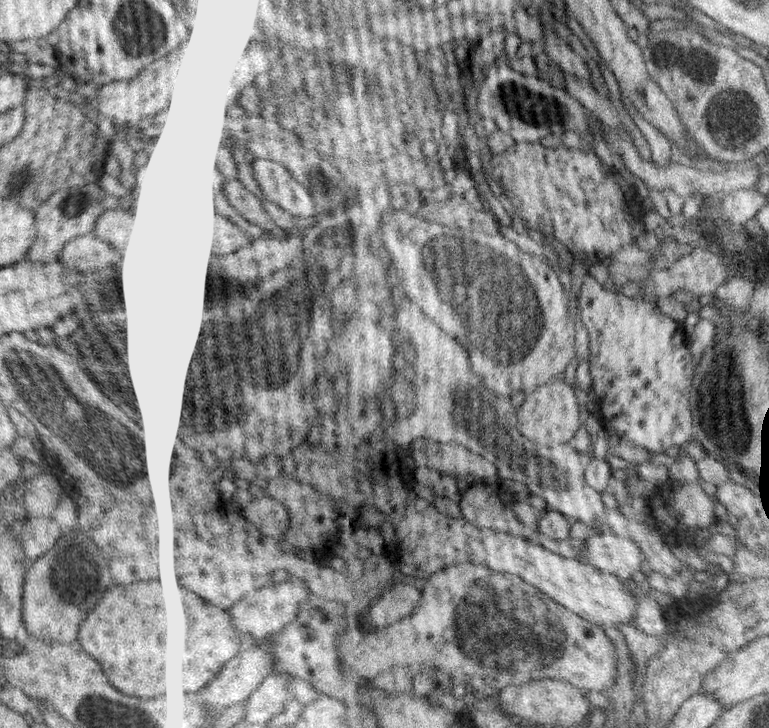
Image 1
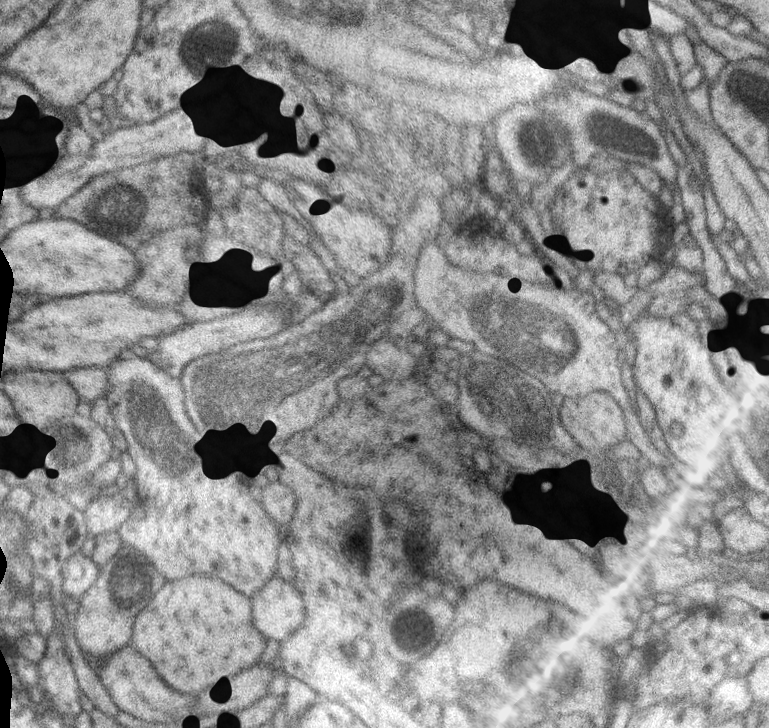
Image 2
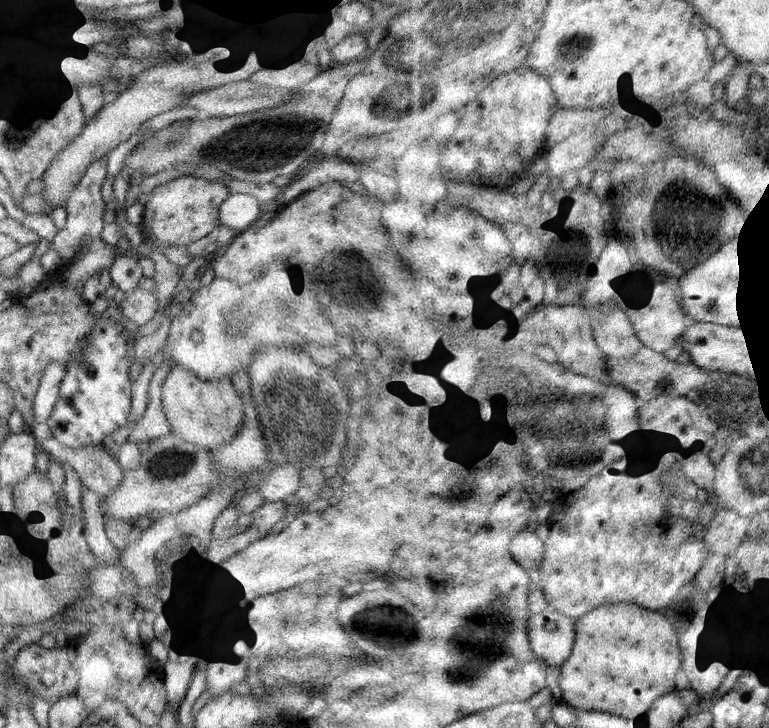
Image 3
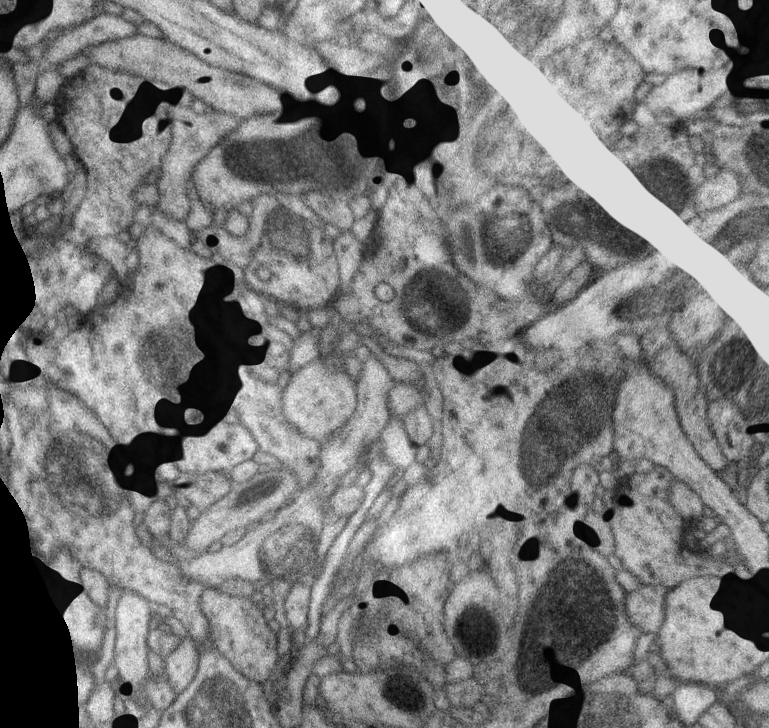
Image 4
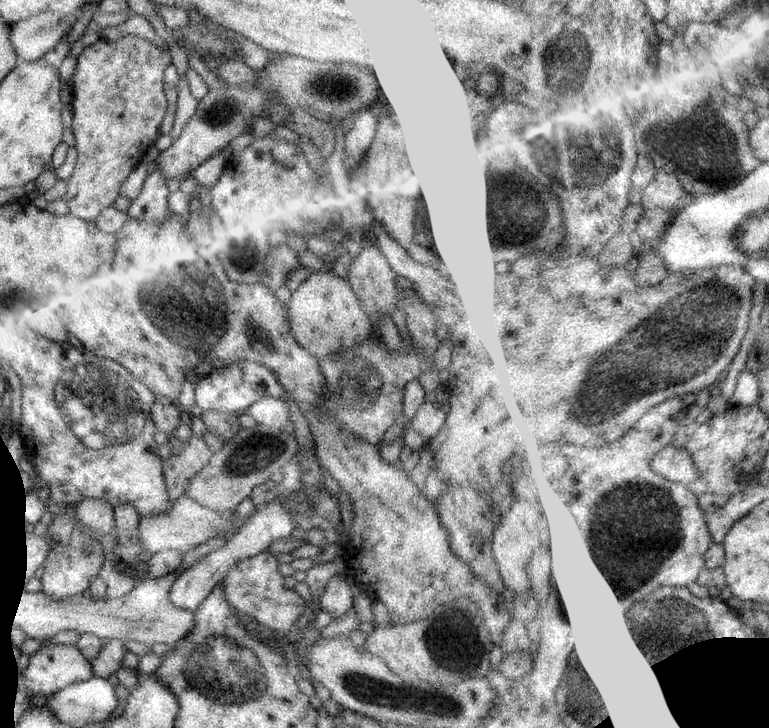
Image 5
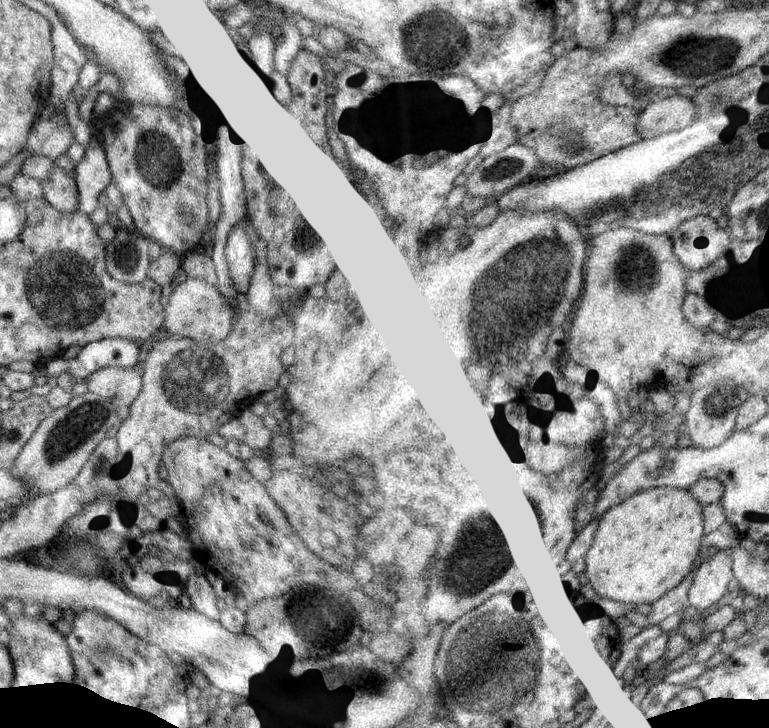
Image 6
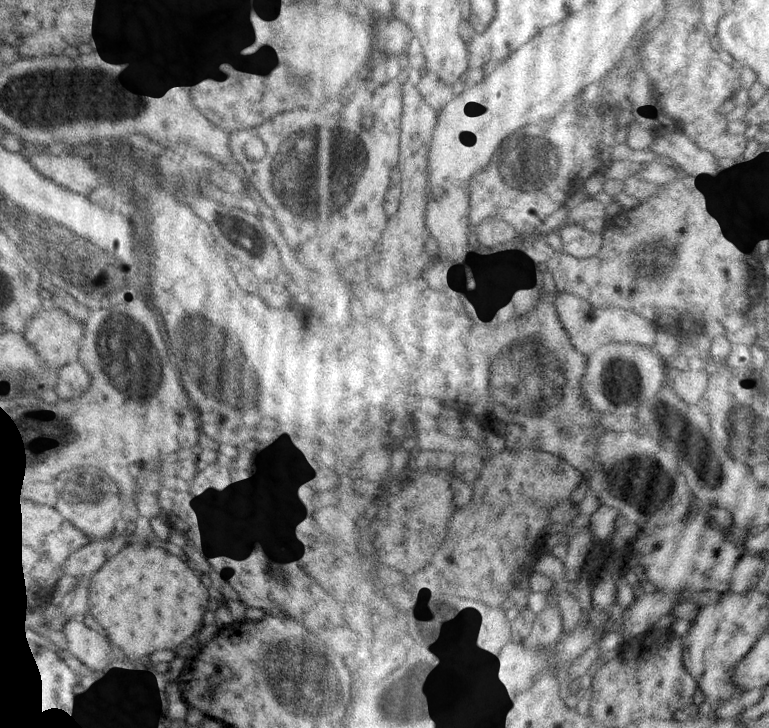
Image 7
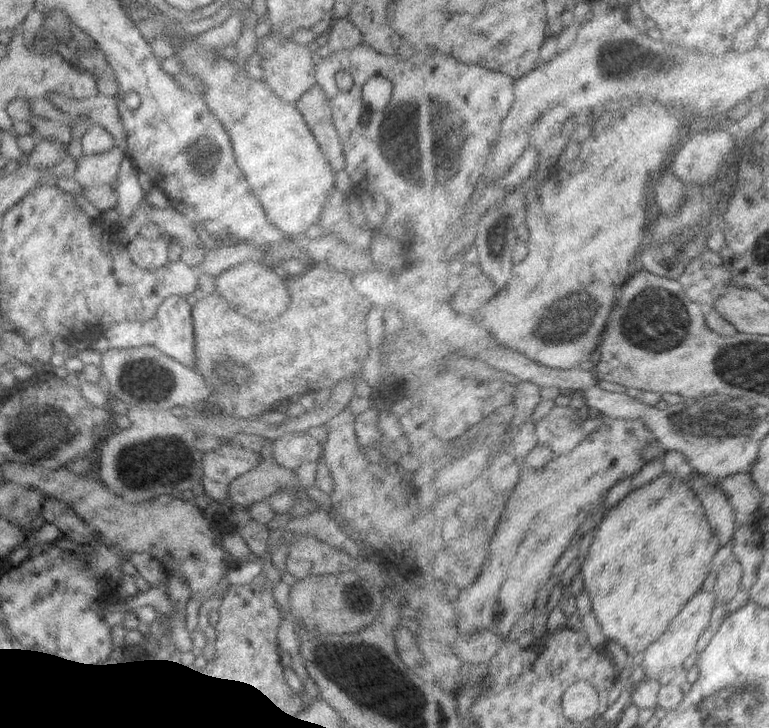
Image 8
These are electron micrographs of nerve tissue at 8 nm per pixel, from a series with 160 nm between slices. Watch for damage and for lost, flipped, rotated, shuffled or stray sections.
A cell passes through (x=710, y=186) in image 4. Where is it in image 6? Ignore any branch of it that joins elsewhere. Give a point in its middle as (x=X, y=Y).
(x=674, y=113)

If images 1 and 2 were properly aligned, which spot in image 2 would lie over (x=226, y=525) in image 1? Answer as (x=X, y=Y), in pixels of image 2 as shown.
(x=251, y=510)

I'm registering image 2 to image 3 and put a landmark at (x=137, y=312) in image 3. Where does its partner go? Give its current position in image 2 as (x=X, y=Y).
(x=641, y=325)

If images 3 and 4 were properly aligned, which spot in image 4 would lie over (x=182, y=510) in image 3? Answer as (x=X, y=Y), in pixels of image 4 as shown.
(x=290, y=507)

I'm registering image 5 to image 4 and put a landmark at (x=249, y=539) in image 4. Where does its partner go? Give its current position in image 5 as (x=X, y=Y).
(x=276, y=495)

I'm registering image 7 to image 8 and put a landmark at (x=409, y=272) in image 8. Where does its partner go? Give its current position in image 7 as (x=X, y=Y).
(x=346, y=287)

